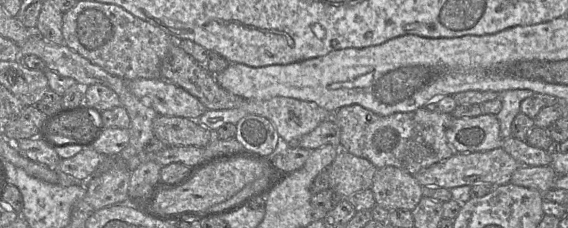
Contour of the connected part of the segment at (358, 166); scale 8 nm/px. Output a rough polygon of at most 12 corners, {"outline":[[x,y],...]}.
{"outline":[[343,149],[327,169],[342,199],[371,189],[378,170]]}

